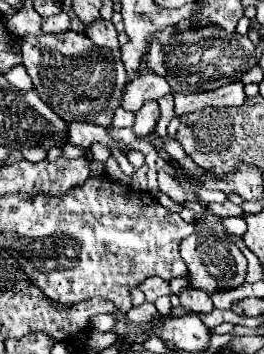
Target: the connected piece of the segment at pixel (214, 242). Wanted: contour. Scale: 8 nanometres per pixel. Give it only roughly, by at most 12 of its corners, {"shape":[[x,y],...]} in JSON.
{"shape":[[211,212],[181,256],[191,288],[209,296],[243,286],[247,260]]}

